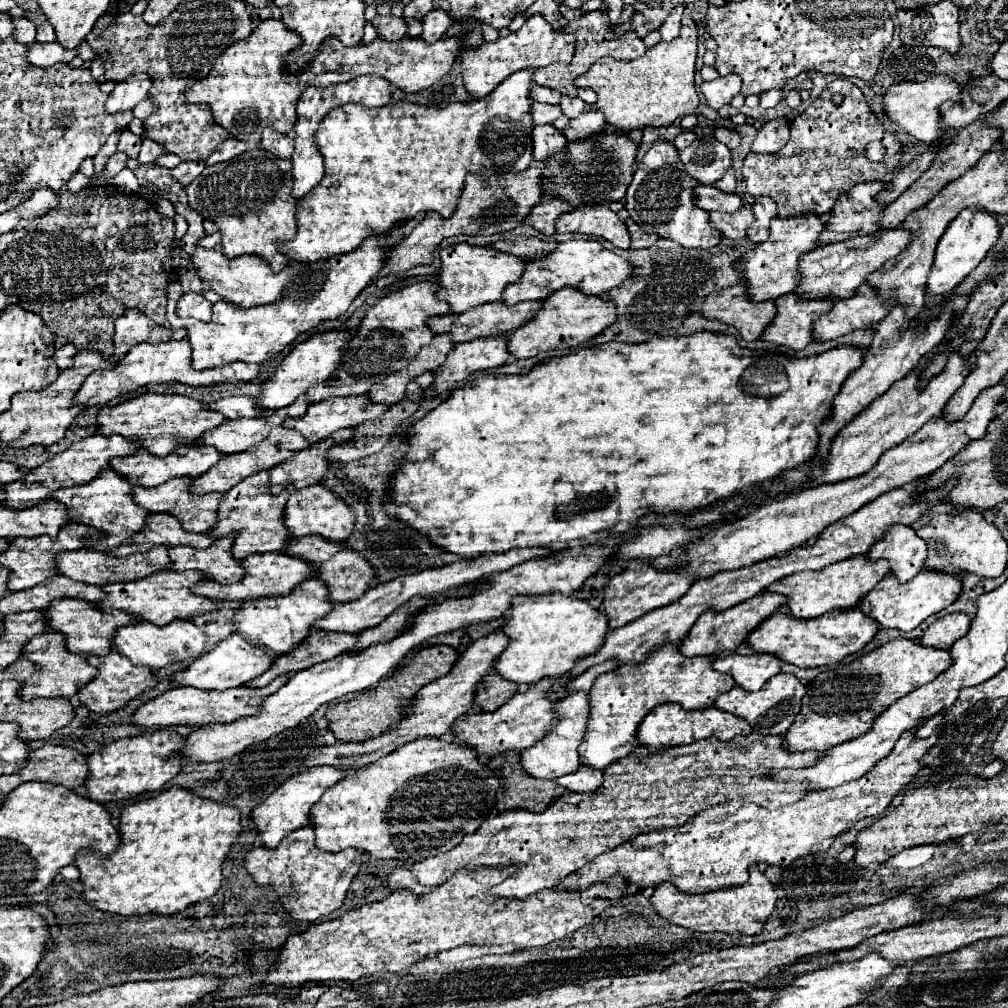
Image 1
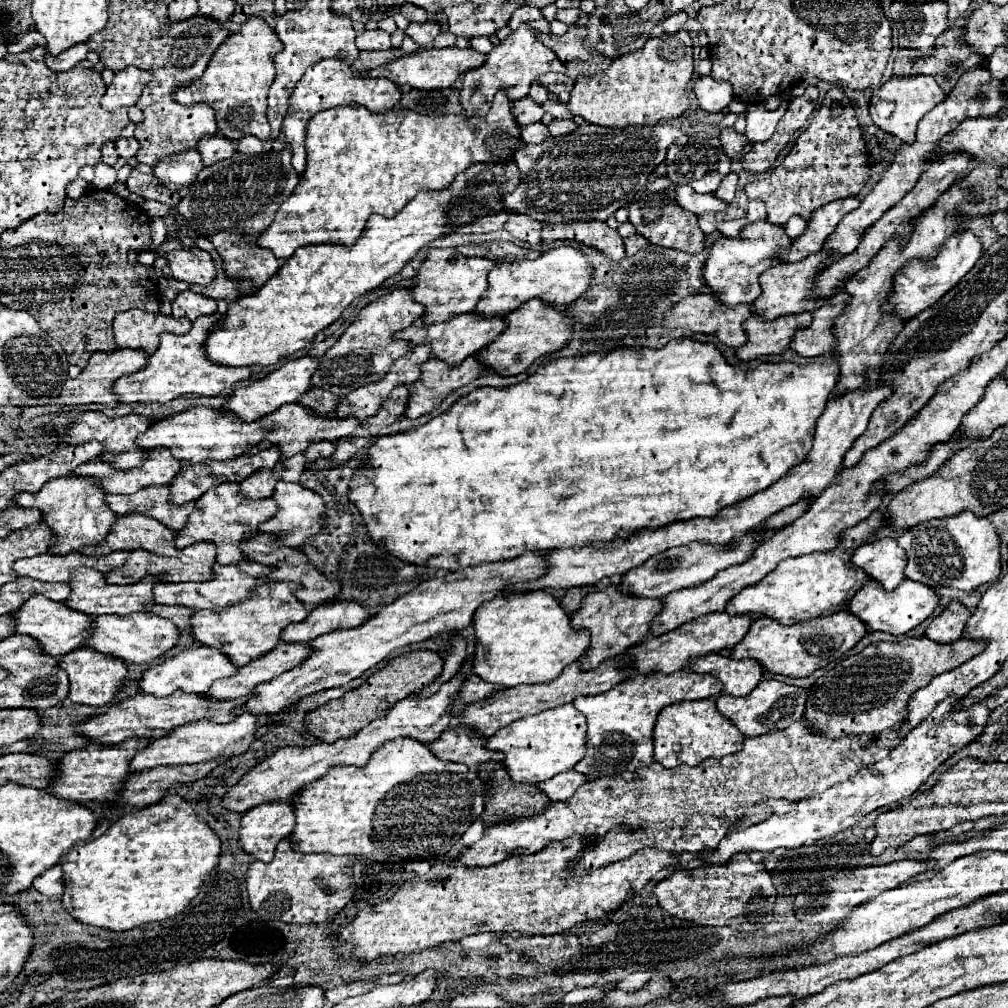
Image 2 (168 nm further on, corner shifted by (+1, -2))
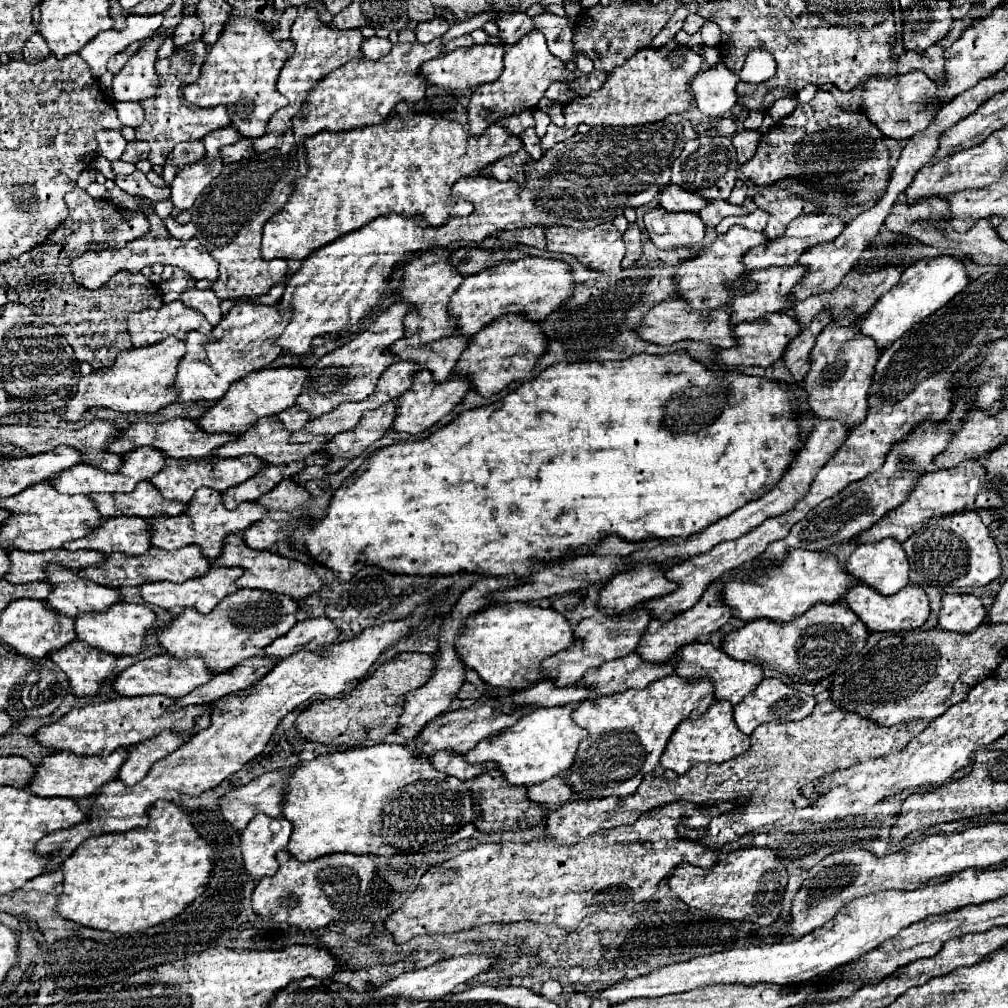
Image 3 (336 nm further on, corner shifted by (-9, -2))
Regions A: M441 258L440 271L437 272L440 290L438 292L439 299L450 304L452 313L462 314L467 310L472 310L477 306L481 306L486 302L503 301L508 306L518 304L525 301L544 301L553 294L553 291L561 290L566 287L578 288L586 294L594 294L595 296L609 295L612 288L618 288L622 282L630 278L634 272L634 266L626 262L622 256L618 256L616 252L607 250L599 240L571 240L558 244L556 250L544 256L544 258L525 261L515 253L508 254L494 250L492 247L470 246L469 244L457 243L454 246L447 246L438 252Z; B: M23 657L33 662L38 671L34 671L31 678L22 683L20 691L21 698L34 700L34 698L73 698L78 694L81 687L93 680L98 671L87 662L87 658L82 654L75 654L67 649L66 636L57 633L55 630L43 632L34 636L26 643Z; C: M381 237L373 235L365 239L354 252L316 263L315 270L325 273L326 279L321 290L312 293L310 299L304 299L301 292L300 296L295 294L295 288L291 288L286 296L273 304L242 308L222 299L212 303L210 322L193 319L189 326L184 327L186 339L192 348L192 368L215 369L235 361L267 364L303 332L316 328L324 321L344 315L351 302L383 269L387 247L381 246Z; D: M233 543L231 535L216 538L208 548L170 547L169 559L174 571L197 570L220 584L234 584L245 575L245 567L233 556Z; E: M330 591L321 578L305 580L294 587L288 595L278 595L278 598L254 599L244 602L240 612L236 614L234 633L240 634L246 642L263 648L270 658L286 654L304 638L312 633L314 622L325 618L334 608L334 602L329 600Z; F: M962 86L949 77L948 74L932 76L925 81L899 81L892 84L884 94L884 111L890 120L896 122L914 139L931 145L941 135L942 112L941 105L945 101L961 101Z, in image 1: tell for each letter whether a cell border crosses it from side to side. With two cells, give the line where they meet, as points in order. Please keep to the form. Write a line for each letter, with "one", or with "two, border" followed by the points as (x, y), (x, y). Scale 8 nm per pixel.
A: two, border (527, 262), (518, 280), (508, 284), (502, 291), (502, 300)
B: one
C: one
D: one
E: one
F: one

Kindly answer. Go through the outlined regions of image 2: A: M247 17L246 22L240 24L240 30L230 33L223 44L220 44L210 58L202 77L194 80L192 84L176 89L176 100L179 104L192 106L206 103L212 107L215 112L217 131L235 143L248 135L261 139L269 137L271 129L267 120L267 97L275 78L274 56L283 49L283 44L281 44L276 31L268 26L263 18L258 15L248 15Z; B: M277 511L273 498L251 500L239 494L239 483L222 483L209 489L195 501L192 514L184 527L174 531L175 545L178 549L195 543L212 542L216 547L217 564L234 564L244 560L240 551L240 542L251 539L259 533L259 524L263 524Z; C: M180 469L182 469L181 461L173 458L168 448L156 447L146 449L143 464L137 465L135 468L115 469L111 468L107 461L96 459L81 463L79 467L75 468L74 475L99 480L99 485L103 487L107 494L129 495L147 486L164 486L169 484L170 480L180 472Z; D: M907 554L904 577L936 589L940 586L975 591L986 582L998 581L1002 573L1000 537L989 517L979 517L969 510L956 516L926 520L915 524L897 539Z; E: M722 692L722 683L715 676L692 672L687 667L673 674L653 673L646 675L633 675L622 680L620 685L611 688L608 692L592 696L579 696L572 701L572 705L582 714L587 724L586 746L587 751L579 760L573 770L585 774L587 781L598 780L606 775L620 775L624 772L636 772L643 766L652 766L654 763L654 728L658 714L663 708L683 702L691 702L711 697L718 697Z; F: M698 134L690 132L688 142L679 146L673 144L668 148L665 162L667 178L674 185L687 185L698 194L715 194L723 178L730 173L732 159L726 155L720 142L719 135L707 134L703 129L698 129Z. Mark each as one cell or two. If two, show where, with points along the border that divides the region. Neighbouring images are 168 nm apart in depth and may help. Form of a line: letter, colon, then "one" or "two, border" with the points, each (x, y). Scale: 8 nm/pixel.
A: one
B: one
C: one
D: one
E: one
F: one

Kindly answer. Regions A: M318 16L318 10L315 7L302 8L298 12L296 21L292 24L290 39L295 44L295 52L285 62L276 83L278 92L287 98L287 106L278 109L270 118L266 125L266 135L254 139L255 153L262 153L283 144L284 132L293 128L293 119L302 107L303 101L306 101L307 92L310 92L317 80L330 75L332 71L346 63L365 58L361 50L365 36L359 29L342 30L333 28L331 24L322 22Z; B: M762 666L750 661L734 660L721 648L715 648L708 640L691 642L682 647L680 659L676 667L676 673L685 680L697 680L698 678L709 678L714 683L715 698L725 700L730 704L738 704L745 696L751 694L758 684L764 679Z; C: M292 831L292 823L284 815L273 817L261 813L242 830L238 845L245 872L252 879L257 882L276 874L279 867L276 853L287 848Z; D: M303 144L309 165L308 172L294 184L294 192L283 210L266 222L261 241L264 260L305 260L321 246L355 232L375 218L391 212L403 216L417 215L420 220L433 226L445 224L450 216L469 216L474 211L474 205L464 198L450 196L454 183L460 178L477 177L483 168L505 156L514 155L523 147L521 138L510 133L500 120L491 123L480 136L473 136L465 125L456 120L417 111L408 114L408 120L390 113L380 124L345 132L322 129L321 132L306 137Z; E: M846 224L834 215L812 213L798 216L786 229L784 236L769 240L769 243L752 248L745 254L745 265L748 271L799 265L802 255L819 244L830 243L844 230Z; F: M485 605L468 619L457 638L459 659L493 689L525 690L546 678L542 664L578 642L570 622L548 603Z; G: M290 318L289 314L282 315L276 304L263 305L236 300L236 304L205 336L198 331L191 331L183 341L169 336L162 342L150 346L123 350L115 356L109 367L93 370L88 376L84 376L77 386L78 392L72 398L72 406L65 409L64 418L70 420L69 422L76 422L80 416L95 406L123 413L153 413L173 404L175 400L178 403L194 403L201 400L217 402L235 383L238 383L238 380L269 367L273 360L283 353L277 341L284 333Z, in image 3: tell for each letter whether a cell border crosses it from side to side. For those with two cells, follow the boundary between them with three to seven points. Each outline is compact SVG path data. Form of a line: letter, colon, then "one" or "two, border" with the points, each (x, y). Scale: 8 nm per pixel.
A: one
B: one
C: one
D: one
E: one
F: one
G: two, border (183, 341), (183, 352), (178, 359), (171, 385), (171, 390), (176, 399)

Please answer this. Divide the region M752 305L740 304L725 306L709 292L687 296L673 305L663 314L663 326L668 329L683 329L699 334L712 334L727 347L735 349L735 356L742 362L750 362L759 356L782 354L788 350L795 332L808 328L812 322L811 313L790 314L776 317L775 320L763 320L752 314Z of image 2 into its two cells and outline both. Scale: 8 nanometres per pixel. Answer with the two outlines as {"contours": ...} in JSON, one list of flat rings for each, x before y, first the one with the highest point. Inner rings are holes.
{"contours":[[[709,292,687,296,673,305,663,314,663,326,668,329,683,329,699,334,712,334,727,347,735,349,746,343,746,332,742,328,744,320,753,313,752,305,740,304,735,307,725,306]],[[811,313,790,314,763,320,751,315,744,320,742,328,746,332,746,343,735,348,735,356,742,362,750,362,759,356,782,354,788,350,795,332,808,328,812,322]]]}

